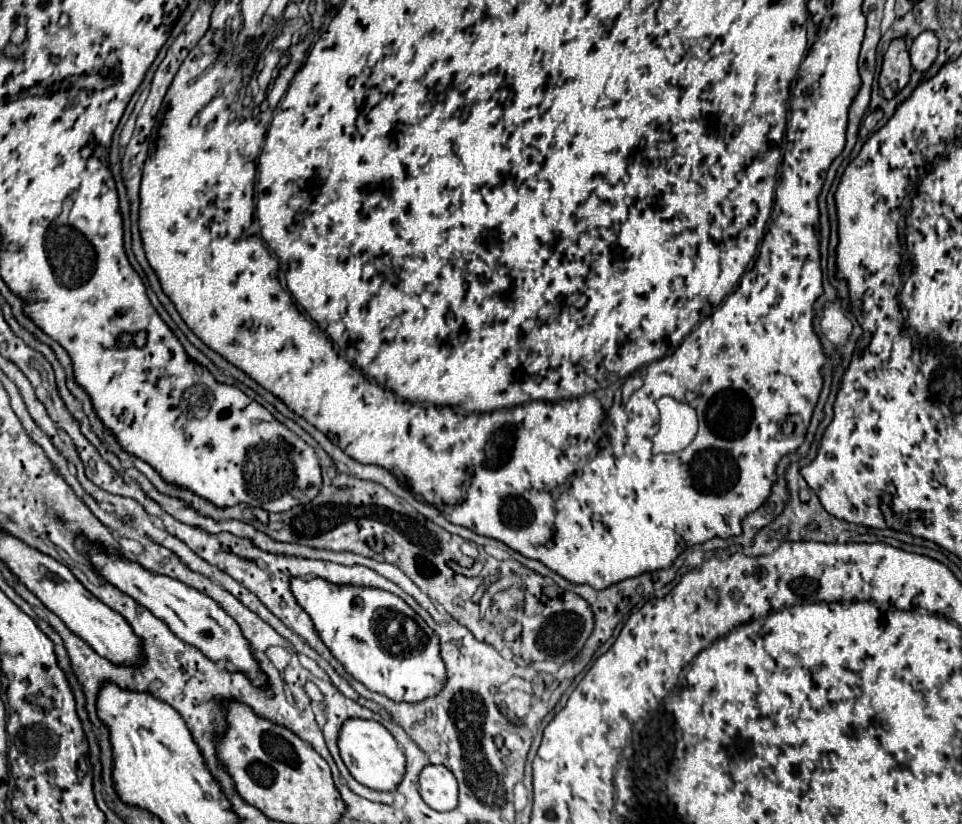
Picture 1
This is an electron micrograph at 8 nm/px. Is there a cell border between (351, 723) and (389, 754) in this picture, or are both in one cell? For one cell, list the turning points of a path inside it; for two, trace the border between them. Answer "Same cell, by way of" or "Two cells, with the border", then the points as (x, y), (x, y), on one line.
Same cell, by way of (370, 754)

